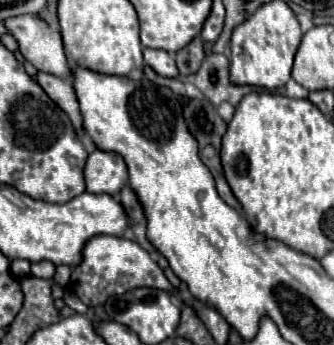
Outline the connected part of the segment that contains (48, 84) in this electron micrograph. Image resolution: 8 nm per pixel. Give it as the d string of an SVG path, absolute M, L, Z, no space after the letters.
M37 72L35 76L37 84L47 92L47 96L61 108L67 112L67 116L71 118L73 126L77 128L79 134L81 132L81 114L79 114L79 104L77 104L77 96L73 92L73 86L69 80L65 78L57 78L53 74L45 74L45 72Z

